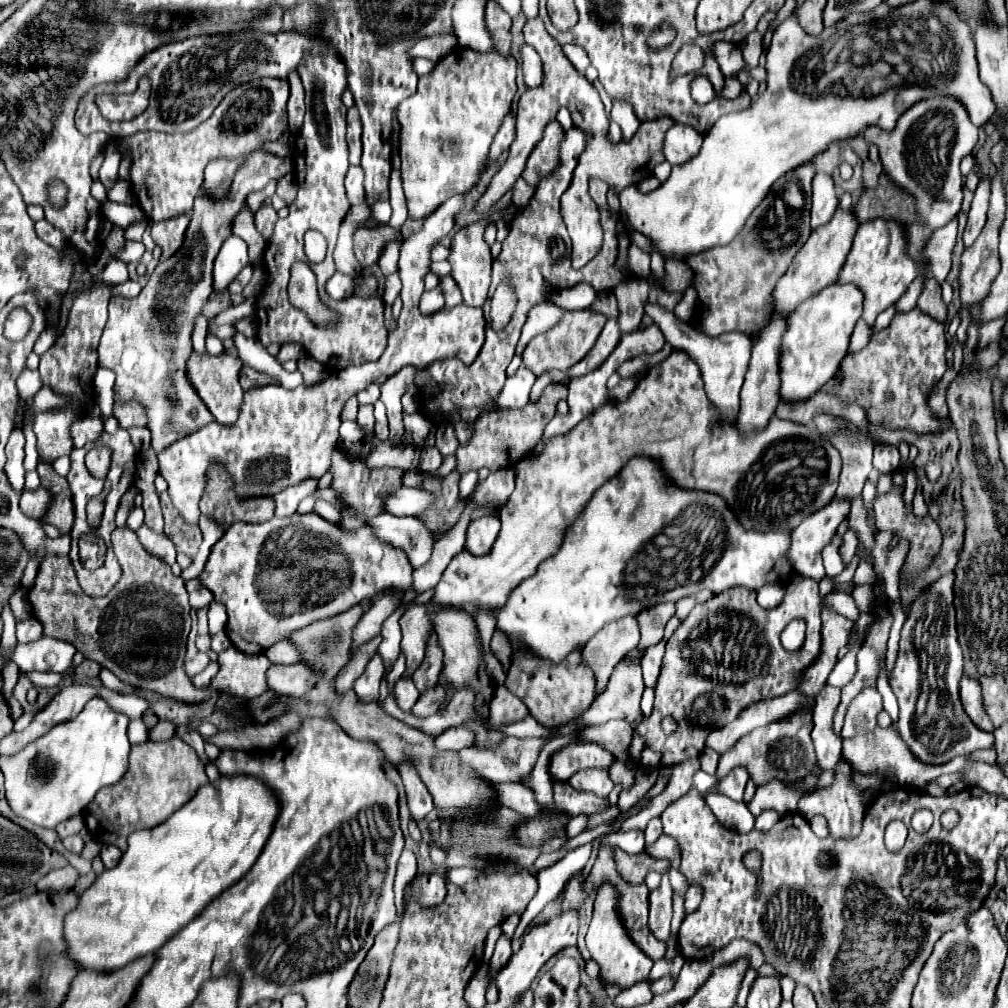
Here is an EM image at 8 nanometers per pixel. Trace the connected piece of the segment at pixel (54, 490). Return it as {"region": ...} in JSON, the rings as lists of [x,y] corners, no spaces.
{"region":[[[39,462],[37,472],[41,476],[41,486],[45,486],[51,492],[49,510],[41,522],[55,524],[57,528],[73,528],[73,508],[67,478],[61,478],[49,462]]]}

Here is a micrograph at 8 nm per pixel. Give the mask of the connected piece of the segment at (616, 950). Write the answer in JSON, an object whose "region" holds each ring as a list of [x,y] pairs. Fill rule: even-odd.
{"region":[[[603,884],[597,890],[597,898],[595,898],[595,912],[593,912],[593,920],[589,924],[589,932],[585,936],[587,940],[587,950],[591,954],[591,958],[599,964],[599,984],[601,988],[607,986],[619,986],[621,990],[631,988],[637,982],[643,982],[649,978],[649,973],[653,966],[653,960],[647,958],[635,944],[633,940],[627,936],[619,916],[617,916],[617,892],[611,884]]]}

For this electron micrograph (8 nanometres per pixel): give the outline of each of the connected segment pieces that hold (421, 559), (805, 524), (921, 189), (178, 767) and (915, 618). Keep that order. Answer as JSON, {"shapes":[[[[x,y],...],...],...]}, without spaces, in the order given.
{"shapes":[[[[379,514],[375,520],[369,520],[367,524],[373,526],[375,534],[379,534],[383,540],[403,548],[413,568],[423,566],[431,558],[437,534],[429,530],[421,518]]],[[[833,498],[831,504],[823,506],[821,510],[817,510],[815,514],[807,516],[793,532],[791,532],[791,548],[787,550],[787,560],[791,562],[793,570],[801,572],[803,576],[807,578],[813,578],[813,580],[821,580],[825,576],[825,570],[823,570],[823,564],[821,564],[821,550],[831,542],[831,538],[835,536],[835,530],[837,526],[843,522],[843,518],[849,514],[849,500],[839,500],[839,498]]],[[[933,96],[929,100],[919,100],[909,110],[903,112],[903,116],[897,120],[897,126],[891,132],[881,130],[879,126],[867,126],[863,132],[863,138],[869,144],[875,144],[879,148],[879,158],[883,164],[885,174],[891,178],[893,184],[907,190],[915,200],[915,216],[917,220],[913,224],[907,224],[907,254],[913,260],[923,260],[923,252],[927,248],[929,236],[937,230],[947,226],[947,222],[961,210],[963,200],[963,176],[959,172],[959,162],[963,156],[973,152],[977,144],[977,126],[971,122],[967,108],[955,98],[955,96]]],[[[181,738],[137,744],[131,748],[129,768],[125,776],[117,784],[111,784],[97,792],[95,800],[83,810],[83,820],[93,840],[115,844],[119,850],[125,852],[127,836],[131,832],[153,828],[165,822],[173,812],[187,804],[203,784],[205,764]]],[[[953,574],[939,578],[931,584],[925,594],[921,594],[913,606],[911,614],[903,624],[899,640],[899,656],[889,678],[889,684],[899,700],[899,734],[903,742],[911,748],[911,754],[923,764],[945,764],[955,756],[967,756],[981,748],[995,748],[995,736],[983,732],[971,724],[969,716],[963,712],[959,700],[959,680],[963,676],[963,654],[957,642],[955,630],[955,608],[953,608]]]]}

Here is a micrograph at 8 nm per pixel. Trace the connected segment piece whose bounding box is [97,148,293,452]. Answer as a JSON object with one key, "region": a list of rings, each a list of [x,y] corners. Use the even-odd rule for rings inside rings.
{"region":[[[265,148],[249,152],[245,162],[237,168],[227,200],[215,204],[201,196],[195,198],[193,218],[183,248],[155,268],[141,294],[131,300],[123,296],[109,300],[109,320],[97,348],[98,366],[111,368],[117,374],[115,402],[137,402],[147,410],[147,428],[151,430],[151,446],[155,452],[161,452],[175,440],[213,422],[213,414],[187,378],[187,362],[193,352],[193,324],[213,292],[213,262],[223,240],[231,234],[231,218],[241,208],[243,196],[263,190],[271,178],[281,178],[291,170],[293,166],[289,166],[289,160],[267,152]],[[175,272],[181,276],[175,276]],[[167,274],[173,274],[171,284],[183,284],[183,290],[167,290]],[[173,426],[177,426],[177,430]]]}

